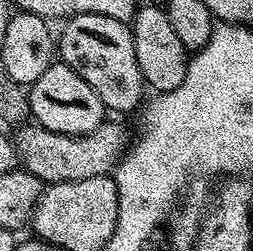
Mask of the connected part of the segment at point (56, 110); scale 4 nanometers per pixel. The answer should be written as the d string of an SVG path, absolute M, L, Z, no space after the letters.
M53 61L46 69L46 73L42 73L42 77L38 77L38 81L34 81L27 88L27 95L31 118L39 126L50 129L54 133L85 135L98 129L98 125L106 119L106 108L98 97L98 93L94 93L94 89L90 89L90 85L86 85L86 81L82 81L82 77L78 77L78 73L74 73L74 69L70 69L63 61Z

